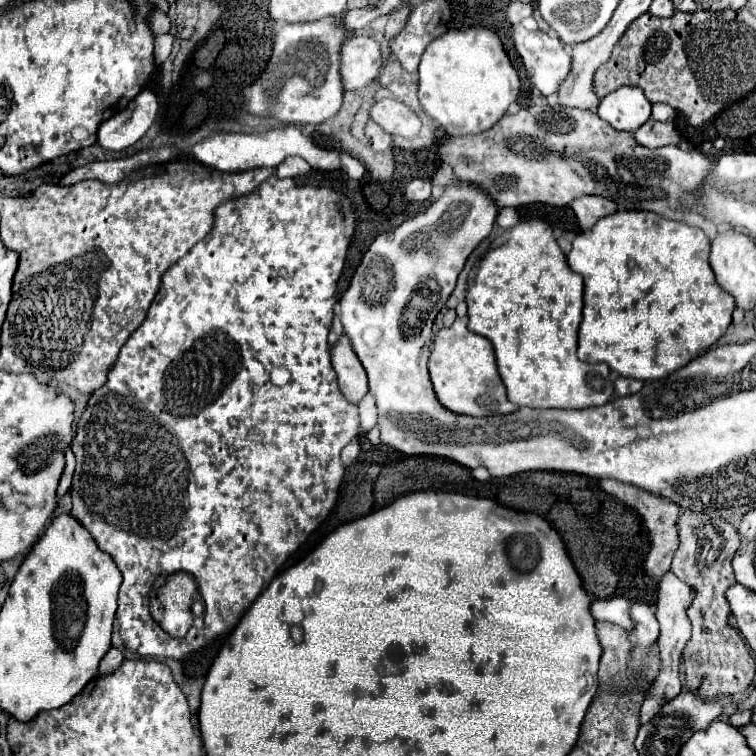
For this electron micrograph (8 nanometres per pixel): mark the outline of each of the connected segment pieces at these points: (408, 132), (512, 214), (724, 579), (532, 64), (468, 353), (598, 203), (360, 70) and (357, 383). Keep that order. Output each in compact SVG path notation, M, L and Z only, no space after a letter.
M381 98L369 108L369 116L389 134L399 134L405 138L417 136L421 122L417 114L405 104L393 98Z
M501 208L499 210L499 216L497 216L497 224L501 228L511 228L519 222L519 214L515 208Z
M687 510L679 514L677 532L679 548L675 550L671 572L697 590L697 596L687 610L693 624L693 636L687 642L683 656L687 688L693 692L697 690L701 698L743 692L753 682L755 660L739 630L729 624L731 608L725 598L725 590L735 584L731 560L739 548L737 530L725 520Z
M515 24L511 28L511 38L513 38L513 44L517 48L517 54L521 56L523 60L523 66L527 70L527 78L529 82L543 94L543 96L549 96L549 94L555 94L559 84L567 78L569 70L571 70L571 56L567 52L567 48L563 48L563 44L559 42L557 36L553 34L547 34L543 30L535 30L535 32L529 32L525 30L521 24Z
M457 318L453 326L437 332L433 338L433 352L429 356L429 374L437 400L455 414L493 416L517 410L517 406L507 400L493 356L493 344L487 338L469 332L467 318Z
M579 196L571 202L571 208L573 208L573 212L575 212L583 230L593 228L595 220L599 220L603 216L609 216L617 210L615 202L611 202L603 196Z
M353 36L341 50L341 78L345 90L357 90L371 84L383 68L383 52L377 40Z
M345 334L335 342L335 346L331 346L331 364L337 372L343 396L357 404L367 392L367 374Z

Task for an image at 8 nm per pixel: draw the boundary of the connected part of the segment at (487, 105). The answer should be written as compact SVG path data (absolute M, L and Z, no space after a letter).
M483 26L449 30L427 46L419 64L419 102L449 136L489 130L517 100L519 90L519 74L511 66L501 38Z

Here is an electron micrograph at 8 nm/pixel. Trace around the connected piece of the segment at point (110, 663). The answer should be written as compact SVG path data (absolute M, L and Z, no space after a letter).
M111 648L111 650L105 654L105 658L101 660L99 674L101 674L101 676L105 676L105 674L113 674L121 664L123 664L123 654L121 654L121 650Z

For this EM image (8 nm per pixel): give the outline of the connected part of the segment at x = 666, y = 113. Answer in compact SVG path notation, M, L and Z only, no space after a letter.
M655 103L652 105L652 114L651 117L654 120L660 122L671 122L676 118L676 111L671 108L671 106L667 106L664 103Z

